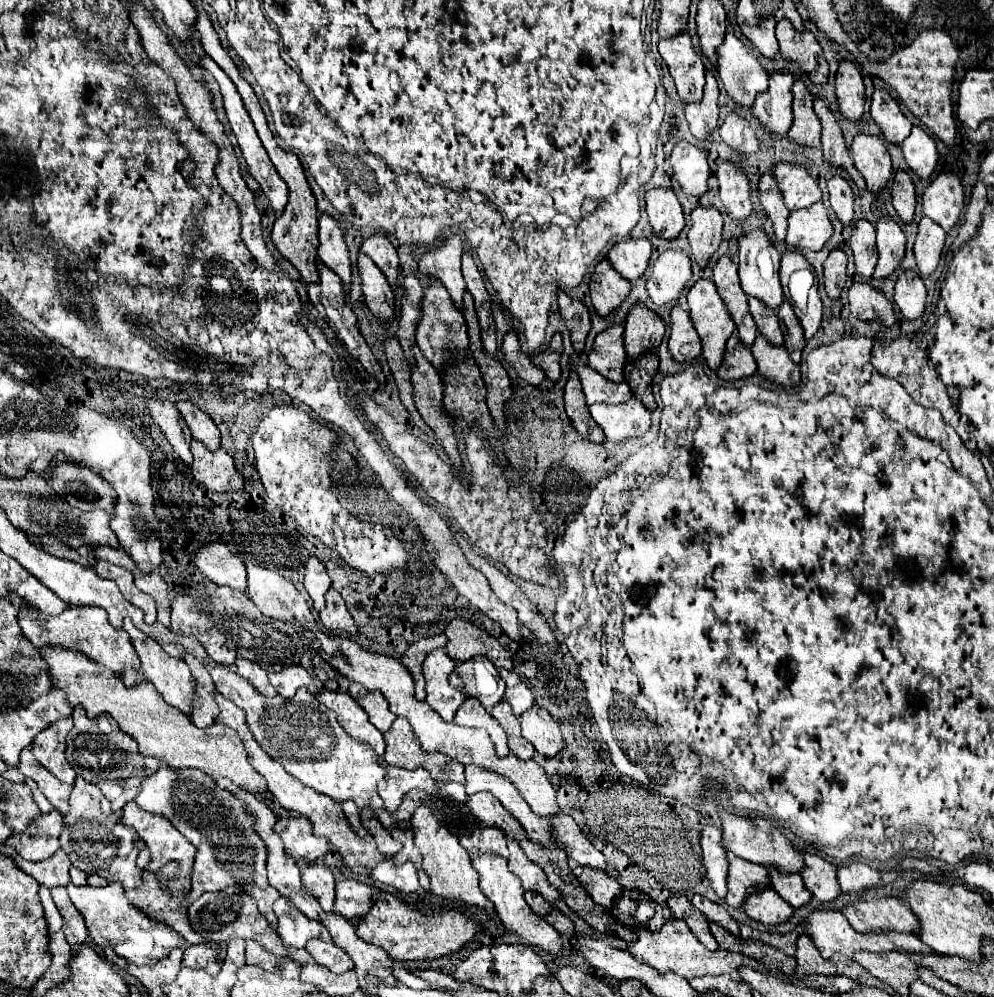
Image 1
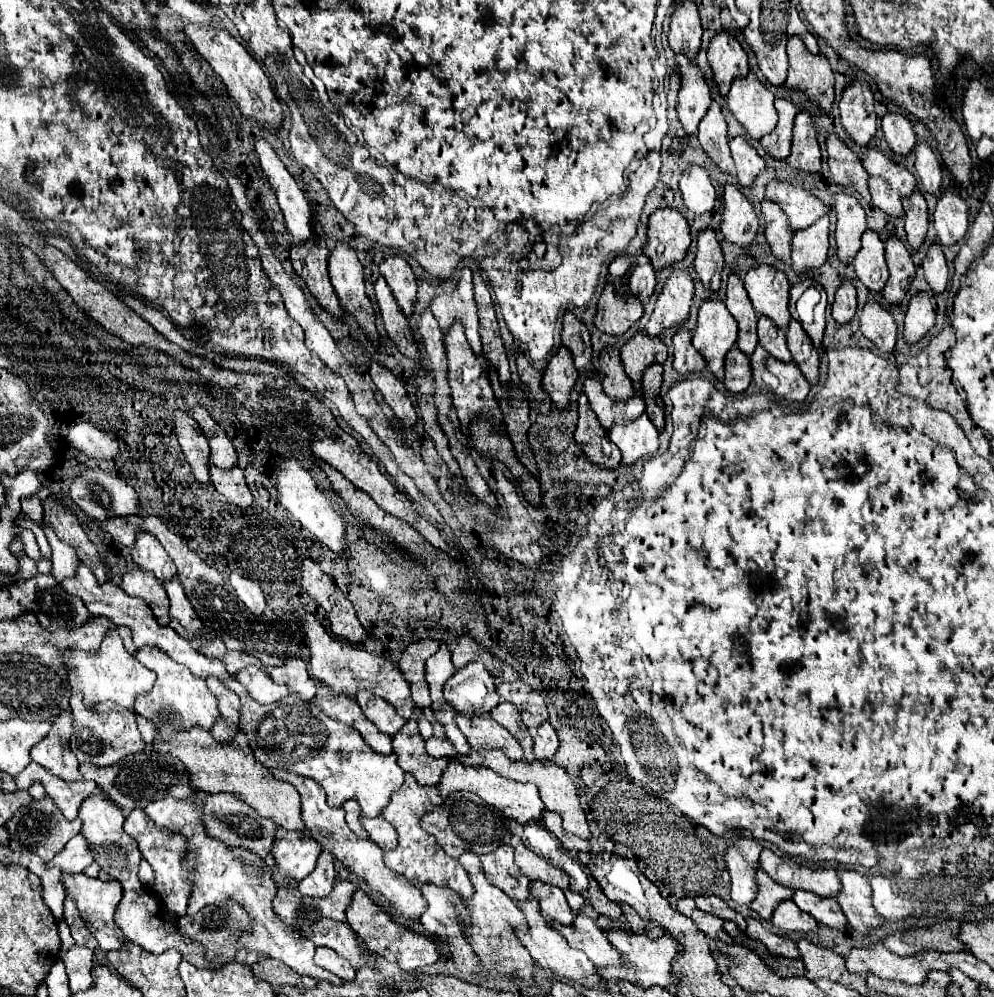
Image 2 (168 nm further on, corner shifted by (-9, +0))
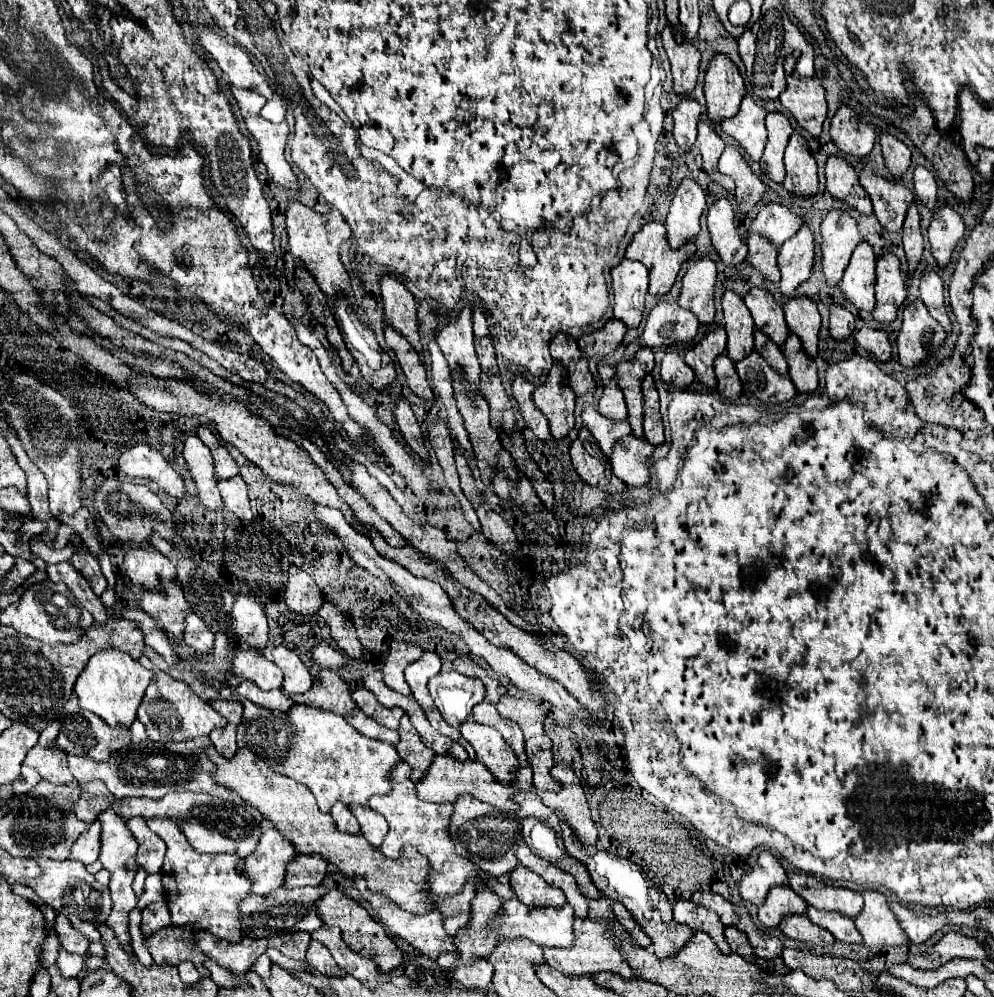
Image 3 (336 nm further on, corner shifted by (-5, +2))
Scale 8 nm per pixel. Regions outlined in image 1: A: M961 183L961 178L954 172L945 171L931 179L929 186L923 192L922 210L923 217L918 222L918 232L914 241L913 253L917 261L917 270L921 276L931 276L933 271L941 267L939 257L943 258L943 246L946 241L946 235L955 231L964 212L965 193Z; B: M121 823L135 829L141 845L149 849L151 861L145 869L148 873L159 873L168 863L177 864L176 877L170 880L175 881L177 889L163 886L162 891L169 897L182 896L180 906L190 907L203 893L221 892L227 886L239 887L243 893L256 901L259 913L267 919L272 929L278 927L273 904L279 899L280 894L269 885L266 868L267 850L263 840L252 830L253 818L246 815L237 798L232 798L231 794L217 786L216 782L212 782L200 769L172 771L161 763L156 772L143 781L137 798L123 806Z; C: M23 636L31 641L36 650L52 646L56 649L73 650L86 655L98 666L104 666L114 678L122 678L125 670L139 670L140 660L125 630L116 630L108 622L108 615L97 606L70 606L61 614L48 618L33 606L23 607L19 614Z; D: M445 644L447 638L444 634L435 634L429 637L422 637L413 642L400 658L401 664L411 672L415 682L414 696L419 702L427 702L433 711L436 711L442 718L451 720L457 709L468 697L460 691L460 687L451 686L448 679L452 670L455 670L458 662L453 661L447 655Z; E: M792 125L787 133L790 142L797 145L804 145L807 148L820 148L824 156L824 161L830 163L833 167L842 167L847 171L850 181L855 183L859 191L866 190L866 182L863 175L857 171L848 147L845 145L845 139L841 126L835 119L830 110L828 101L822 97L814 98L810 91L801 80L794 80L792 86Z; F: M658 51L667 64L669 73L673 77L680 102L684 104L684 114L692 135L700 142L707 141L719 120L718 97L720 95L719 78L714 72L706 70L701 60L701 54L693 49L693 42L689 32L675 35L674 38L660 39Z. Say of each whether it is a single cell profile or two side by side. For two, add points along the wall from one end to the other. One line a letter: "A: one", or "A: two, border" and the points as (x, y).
A: two, border (924, 216), (936, 222), (946, 234)
B: two, border (134, 801), (145, 810), (165, 817), (193, 845), (191, 886), (184, 897)
C: one
D: two, border (443, 648), (439, 647), (431, 650), (422, 660), (421, 668), (426, 701)
E: two, border (814, 98), (812, 108), (820, 123), (820, 147)
F: two, border (706, 70), (702, 97), (685, 105)

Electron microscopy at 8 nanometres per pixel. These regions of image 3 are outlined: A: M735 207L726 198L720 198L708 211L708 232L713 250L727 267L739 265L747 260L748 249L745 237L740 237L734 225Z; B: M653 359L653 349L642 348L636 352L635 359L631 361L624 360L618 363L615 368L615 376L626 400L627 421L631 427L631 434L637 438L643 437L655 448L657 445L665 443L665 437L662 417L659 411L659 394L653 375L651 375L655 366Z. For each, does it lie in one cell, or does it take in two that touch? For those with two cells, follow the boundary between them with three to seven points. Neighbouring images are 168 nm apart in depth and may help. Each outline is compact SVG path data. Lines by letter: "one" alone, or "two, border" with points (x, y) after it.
A: one
B: two, border (650, 374), (640, 385), (642, 393), (642, 436)

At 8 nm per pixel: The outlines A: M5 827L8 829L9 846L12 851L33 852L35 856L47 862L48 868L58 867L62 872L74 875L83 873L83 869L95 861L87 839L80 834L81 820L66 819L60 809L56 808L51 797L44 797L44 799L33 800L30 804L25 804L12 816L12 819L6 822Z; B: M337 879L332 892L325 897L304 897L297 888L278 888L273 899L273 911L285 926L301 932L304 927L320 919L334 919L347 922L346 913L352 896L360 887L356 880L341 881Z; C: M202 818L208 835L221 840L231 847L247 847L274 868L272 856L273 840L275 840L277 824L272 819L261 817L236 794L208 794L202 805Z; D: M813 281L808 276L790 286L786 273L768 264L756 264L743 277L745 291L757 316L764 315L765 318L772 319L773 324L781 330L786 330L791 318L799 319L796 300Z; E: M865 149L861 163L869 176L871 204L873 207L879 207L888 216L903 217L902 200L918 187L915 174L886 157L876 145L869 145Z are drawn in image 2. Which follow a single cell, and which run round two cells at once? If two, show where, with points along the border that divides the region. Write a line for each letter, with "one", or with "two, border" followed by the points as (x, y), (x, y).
A: two, border (79, 834), (76, 834), (47, 862)
B: one
C: one
D: two, border (791, 286), (788, 290), (788, 310), (791, 317)
E: one

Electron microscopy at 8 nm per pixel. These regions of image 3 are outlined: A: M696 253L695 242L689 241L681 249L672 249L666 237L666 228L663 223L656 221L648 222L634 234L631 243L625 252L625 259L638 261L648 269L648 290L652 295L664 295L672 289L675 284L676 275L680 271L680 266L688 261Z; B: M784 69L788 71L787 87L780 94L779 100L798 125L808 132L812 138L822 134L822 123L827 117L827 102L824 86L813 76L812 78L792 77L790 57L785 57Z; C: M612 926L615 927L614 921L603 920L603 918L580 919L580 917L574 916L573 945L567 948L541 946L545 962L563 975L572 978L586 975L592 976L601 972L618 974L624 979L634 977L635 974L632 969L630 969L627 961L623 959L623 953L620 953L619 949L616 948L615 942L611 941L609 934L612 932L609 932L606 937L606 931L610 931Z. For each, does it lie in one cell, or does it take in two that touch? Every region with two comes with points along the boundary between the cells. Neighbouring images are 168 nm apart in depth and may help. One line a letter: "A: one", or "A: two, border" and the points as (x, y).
A: one
B: one
C: one

